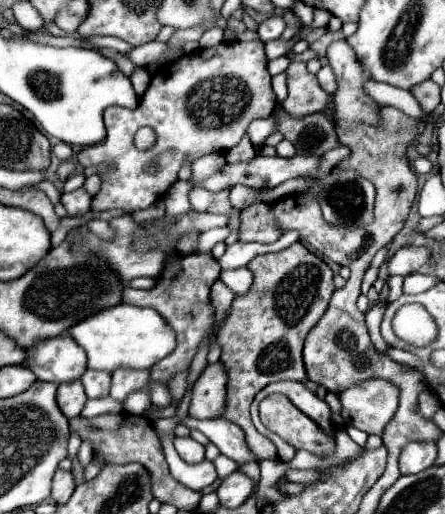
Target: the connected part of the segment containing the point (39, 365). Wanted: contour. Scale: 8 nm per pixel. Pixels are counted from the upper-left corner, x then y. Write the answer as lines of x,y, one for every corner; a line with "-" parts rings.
66,334
38,342
34,356
22,364
30,368
40,382
70,384
82,378
86,370
86,354
76,340

